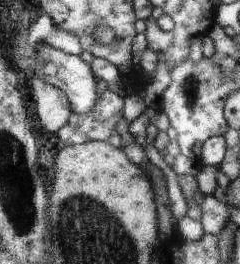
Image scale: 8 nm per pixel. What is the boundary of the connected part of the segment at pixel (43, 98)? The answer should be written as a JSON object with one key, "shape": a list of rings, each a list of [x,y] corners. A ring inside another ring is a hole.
{"shape":[[[43,74],[40,75],[40,79],[33,79],[37,107],[39,107],[45,127],[49,131],[59,131],[61,127],[68,125],[69,119],[73,117],[74,109],[70,105],[69,97],[65,91],[58,86],[49,85],[45,75],[44,80],[47,82],[45,85],[43,85]]]}

